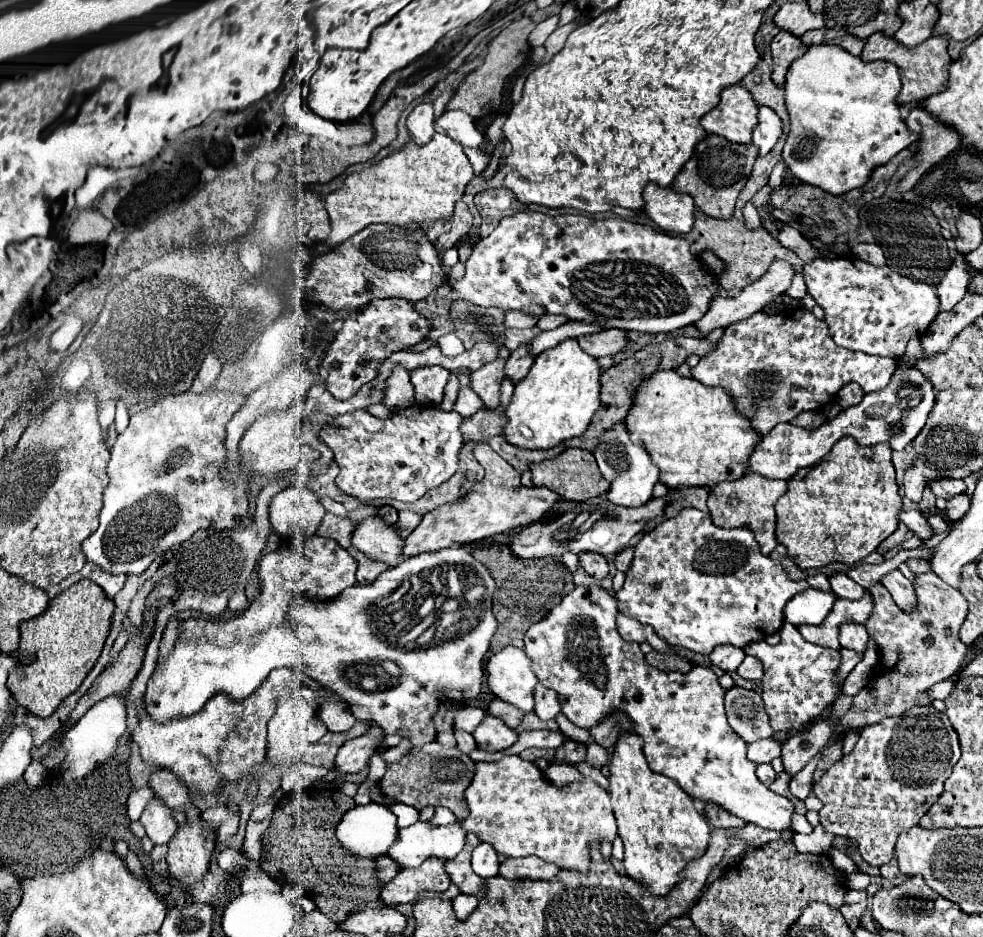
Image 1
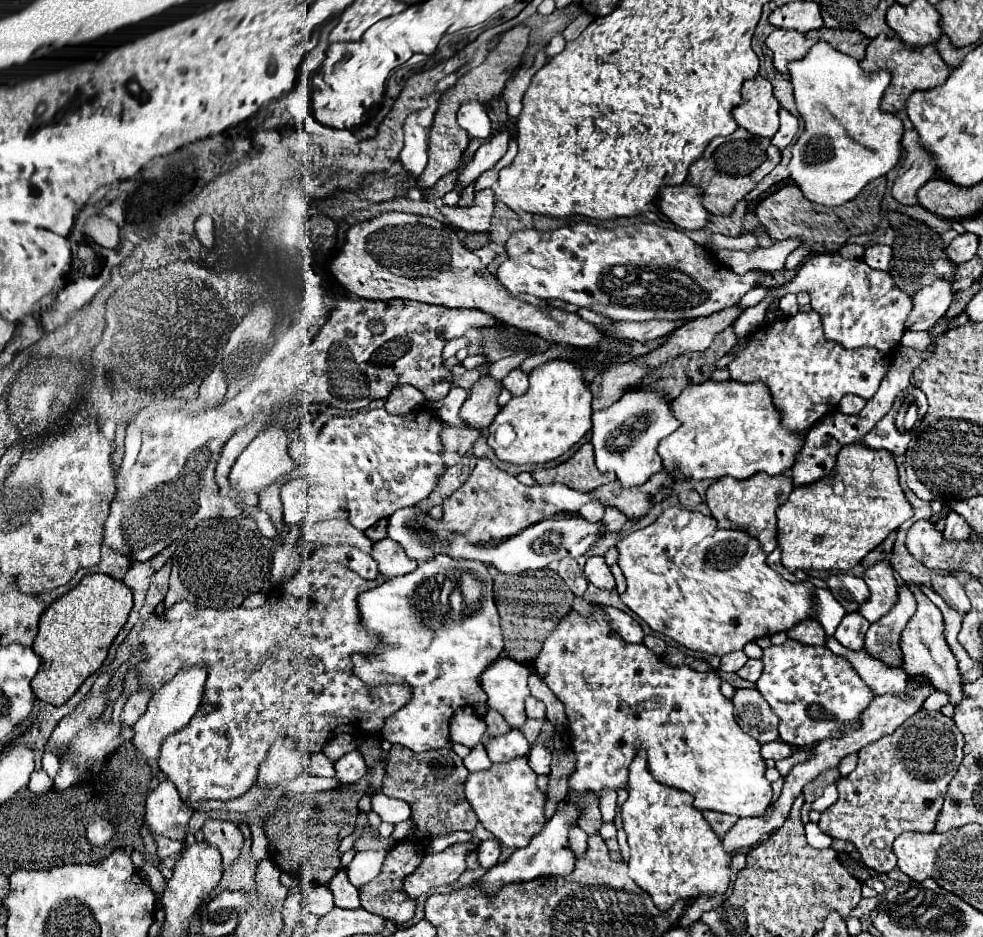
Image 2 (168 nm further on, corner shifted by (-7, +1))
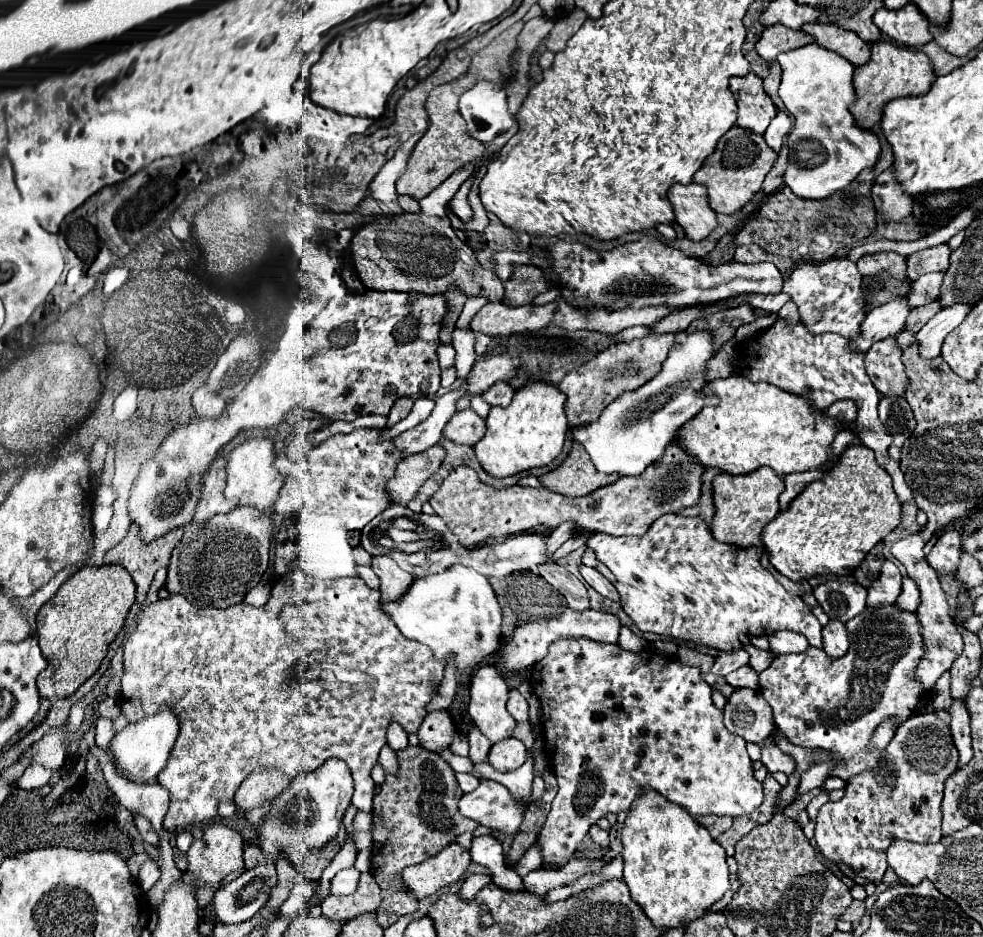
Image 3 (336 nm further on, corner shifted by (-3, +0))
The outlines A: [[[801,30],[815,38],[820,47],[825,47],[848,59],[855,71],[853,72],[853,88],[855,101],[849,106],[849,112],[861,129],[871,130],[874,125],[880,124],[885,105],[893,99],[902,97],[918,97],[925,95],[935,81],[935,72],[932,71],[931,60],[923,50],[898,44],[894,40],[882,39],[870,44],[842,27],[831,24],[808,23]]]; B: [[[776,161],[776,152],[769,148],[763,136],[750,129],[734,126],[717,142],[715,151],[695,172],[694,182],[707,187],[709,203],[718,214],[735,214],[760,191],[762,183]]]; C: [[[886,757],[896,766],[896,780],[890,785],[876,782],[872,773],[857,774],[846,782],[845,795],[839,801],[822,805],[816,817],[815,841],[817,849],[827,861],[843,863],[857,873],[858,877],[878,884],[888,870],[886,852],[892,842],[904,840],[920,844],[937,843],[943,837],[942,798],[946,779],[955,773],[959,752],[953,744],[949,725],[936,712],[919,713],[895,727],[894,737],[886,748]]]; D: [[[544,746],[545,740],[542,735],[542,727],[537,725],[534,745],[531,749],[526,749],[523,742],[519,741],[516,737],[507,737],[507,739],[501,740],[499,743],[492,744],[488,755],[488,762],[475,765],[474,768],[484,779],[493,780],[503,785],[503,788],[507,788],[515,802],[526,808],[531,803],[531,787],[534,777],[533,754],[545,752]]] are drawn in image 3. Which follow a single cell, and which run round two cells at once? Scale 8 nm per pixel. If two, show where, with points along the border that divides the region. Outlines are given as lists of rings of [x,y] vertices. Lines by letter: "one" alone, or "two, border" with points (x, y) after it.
A: two, border (871, 44), (870, 58), (865, 64), (855, 68)
B: one
C: one
D: two, border (528, 750), (524, 763), (513, 770), (502, 772), (494, 768), (488, 761)

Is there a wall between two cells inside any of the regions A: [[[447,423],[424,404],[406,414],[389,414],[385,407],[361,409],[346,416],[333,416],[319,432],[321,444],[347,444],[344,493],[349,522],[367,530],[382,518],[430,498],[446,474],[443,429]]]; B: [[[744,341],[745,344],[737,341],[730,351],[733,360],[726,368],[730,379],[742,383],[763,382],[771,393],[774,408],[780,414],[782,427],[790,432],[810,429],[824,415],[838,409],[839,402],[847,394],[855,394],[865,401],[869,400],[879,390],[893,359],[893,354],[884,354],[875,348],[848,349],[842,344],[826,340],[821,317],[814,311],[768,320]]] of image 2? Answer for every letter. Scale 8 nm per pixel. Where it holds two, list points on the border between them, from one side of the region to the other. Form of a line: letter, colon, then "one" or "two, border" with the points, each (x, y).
A: one
B: one

